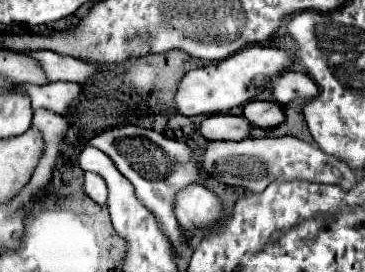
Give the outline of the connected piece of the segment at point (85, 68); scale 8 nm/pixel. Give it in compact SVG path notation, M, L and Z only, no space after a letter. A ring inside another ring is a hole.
M35 51L35 53L31 53L31 57L41 61L41 67L45 69L49 81L85 83L87 79L93 79L99 73L97 65L85 63L75 57L63 57L59 53L51 53L51 51Z

